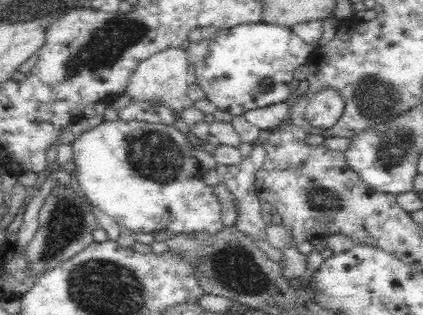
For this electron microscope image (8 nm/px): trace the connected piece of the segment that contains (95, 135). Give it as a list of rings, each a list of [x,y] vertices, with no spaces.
[[[107,121],[79,134],[72,141],[72,161],[78,172],[77,180],[87,201],[113,218],[127,231],[158,234],[167,230],[175,234],[218,234],[223,230],[221,205],[214,189],[202,179],[198,161],[191,156],[187,137],[174,125],[145,121]]]

